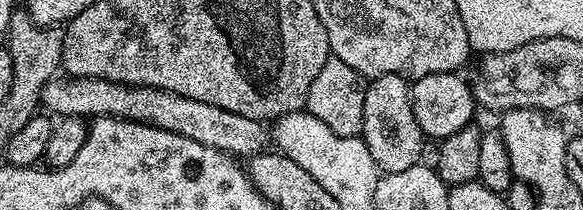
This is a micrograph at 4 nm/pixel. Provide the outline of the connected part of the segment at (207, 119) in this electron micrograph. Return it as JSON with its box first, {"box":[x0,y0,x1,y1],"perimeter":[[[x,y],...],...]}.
{"box":[41,76,271,160],"perimeter":[[[55,76],[43,88],[41,105],[50,115],[61,118],[89,120],[94,116],[100,116],[146,122],[167,132],[187,136],[189,140],[199,140],[199,144],[207,144],[207,148],[226,151],[241,160],[266,153],[271,142],[271,134],[266,123],[239,116],[239,112],[227,112],[227,108],[215,108],[215,104],[203,104],[203,100],[191,100],[187,96],[179,96],[175,92],[159,88],[124,86],[102,78]]]}

